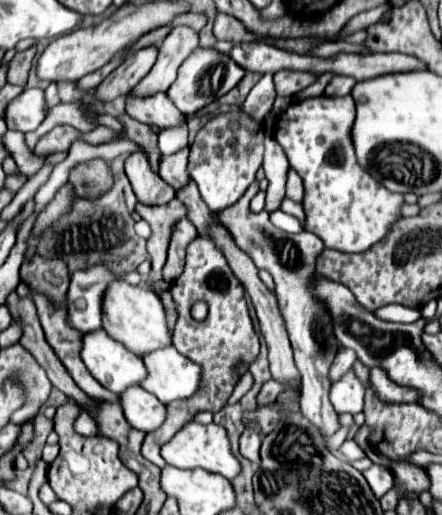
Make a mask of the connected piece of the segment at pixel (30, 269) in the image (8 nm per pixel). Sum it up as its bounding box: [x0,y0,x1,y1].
[20,257,70,301]

